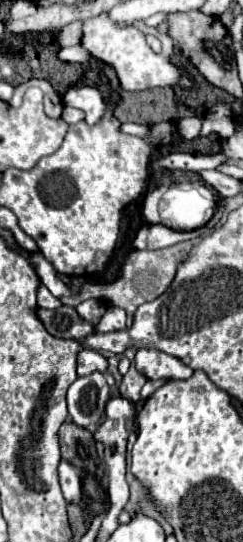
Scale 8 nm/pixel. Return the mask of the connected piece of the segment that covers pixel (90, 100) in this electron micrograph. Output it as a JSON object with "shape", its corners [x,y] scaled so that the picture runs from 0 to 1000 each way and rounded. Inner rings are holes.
{"shape":[[[333,157],[333,161],[292,161],[267,175],[259,175],[259,190],[342,201],[350,205],[350,223],[358,227],[399,227],[424,216],[424,179],[391,161],[366,157]]]}

